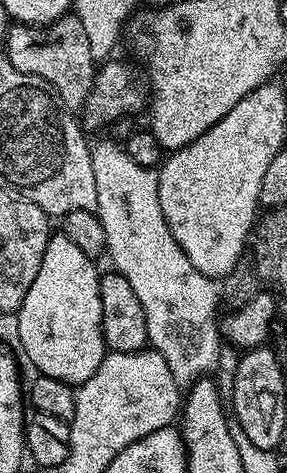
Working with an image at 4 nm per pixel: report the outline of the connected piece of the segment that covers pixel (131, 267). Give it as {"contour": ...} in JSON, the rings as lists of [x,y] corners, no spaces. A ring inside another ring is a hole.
{"contour":[[[106,137],[101,143],[93,142],[92,164],[94,165],[94,185],[98,185],[98,201],[96,202],[95,212],[100,216],[102,221],[102,229],[106,229],[106,255],[112,258],[111,266],[122,273],[122,277],[126,277],[126,281],[130,281],[130,285],[134,289],[134,294],[138,296],[138,301],[142,301],[142,313],[146,313],[146,329],[148,330],[148,341],[151,350],[158,352],[166,361],[166,365],[170,365],[170,373],[174,377],[176,384],[181,389],[187,389],[192,386],[198,379],[211,376],[217,370],[222,354],[222,331],[218,326],[218,315],[216,319],[216,299],[212,296],[213,280],[207,279],[202,273],[198,273],[198,269],[194,269],[194,265],[187,261],[182,261],[180,254],[180,246],[178,241],[174,241],[174,233],[170,233],[170,225],[166,225],[166,217],[162,215],[162,205],[158,203],[158,174],[153,168],[137,165],[135,161],[130,161],[130,157],[124,152],[123,146],[116,139]]]}

